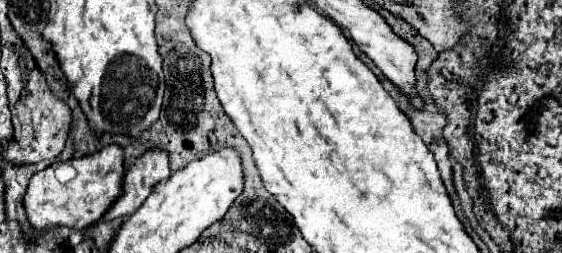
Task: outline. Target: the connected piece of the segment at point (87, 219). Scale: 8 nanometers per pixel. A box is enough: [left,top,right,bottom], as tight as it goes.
[23,144,123,232]

